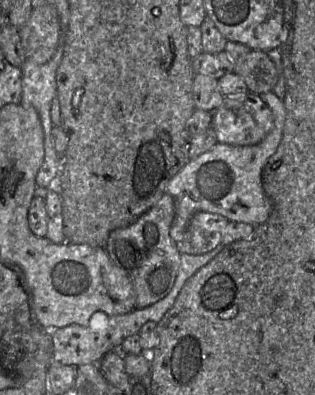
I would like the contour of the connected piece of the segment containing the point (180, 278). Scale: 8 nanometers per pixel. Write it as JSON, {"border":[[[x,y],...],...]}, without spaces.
{"border":[[[220,243],[212,251],[194,255],[182,253],[178,274],[171,291],[158,302],[144,307],[135,308],[131,312],[108,316],[103,312],[96,312],[92,315],[87,325],[69,325],[50,331],[52,339],[52,361],[55,364],[65,366],[80,366],[85,364],[98,364],[105,354],[118,350],[123,340],[134,334],[139,334],[141,327],[148,321],[159,322],[165,313],[173,306],[178,294],[185,282],[193,276],[200,268],[211,261],[225,246]]]}

